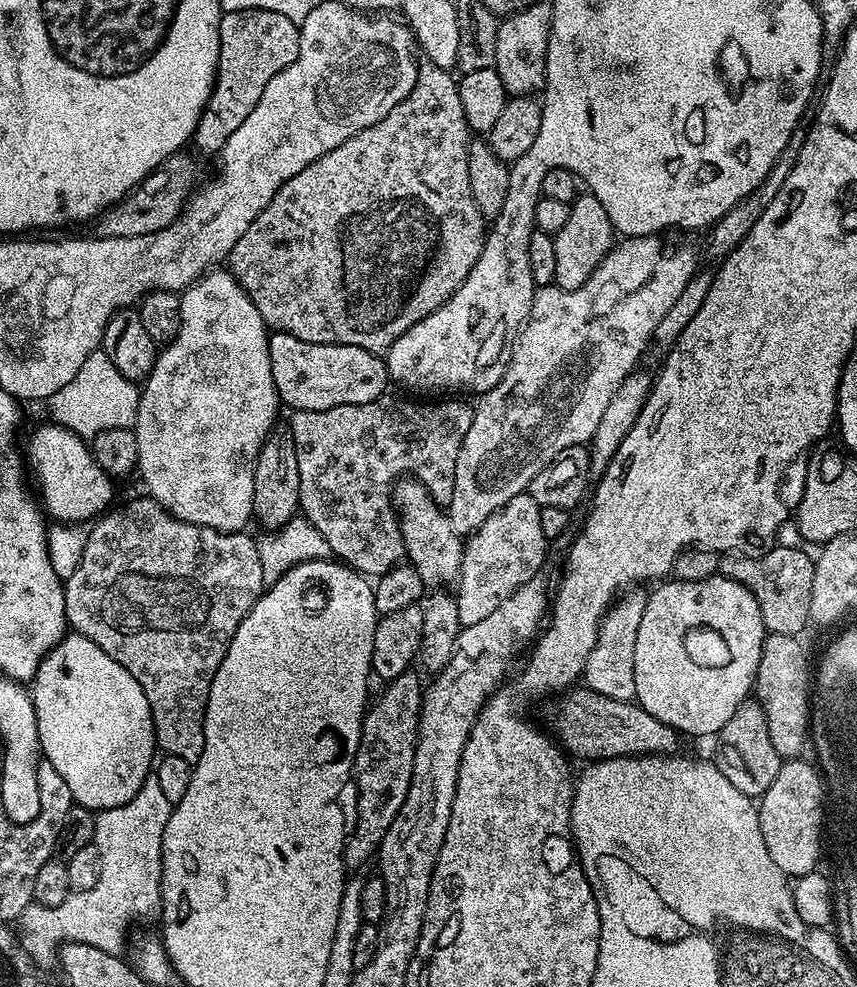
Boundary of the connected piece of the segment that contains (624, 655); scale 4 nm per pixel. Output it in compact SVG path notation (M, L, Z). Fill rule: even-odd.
M629 591L621 595L604 615L598 630L598 642L594 650L590 650L590 658L584 667L583 683L590 690L602 694L606 698L632 700L634 690L634 642L638 639L638 626L642 622L642 610L648 601L642 591Z

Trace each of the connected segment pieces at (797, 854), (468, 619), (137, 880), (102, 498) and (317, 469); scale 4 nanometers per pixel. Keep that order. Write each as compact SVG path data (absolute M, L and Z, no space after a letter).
M788 758L783 761L775 776L770 782L770 790L759 797L758 811L762 826L762 839L766 841L766 850L770 850L770 858L774 858L778 870L782 870L789 878L799 878L817 871L816 864L822 857L822 833L824 823L820 821L820 804L826 797L826 783L821 770L815 763L807 764L804 758Z
M527 492L518 494L506 502L482 526L478 531L463 541L464 553L462 554L462 566L460 567L460 579L455 591L456 605L458 606L458 618L461 625L482 622L482 618L490 618L504 602L506 598L514 595L526 582L530 582L535 576L541 575L540 567L548 556L550 541L542 534L541 506L534 502L534 498Z
M150 774L142 790L122 806L108 808L96 817L95 846L100 855L98 882L90 890L73 892L62 906L42 906L35 902L22 910L18 919L20 945L36 966L48 968L57 963L61 944L86 942L117 954L125 950L128 927L139 916L148 916L161 907L162 834L170 822L173 805L164 795L158 778Z
M47 423L29 434L28 452L26 448L26 464L31 475L32 472L36 475L43 511L51 519L53 516L56 522L80 522L76 520L88 519L91 521L113 503L113 477L107 476L102 466L98 466L91 447L81 437L75 436L61 424Z
M385 394L374 402L343 404L330 410L293 411L290 431L294 450L298 454L300 483L299 511L330 542L337 561L355 568L365 578L379 578L405 559L404 539L400 533L400 518L392 502L392 486L405 475L400 461L400 440L424 440L424 473L422 479L437 504L447 506L454 494L454 466L458 466L458 450L462 438L474 422L473 405L463 404L460 398L444 398L441 404L415 404Z

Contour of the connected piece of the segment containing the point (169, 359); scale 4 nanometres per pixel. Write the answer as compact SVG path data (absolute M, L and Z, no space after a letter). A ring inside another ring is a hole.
M209 270L194 281L189 288L184 289L180 296L181 324L178 326L177 334L171 343L165 343L159 349L156 357L156 365L148 373L140 388L140 401L138 402L138 414L134 431L138 442L138 476L144 479L147 495L151 496L156 503L164 507L170 515L182 522L190 522L198 526L213 528L219 532L238 532L247 529L253 519L252 503L254 502L254 470L258 462L258 454L266 442L266 438L274 430L272 424L276 420L276 408L278 409L278 397L274 378L270 370L270 350L268 349L268 338L270 329L265 324L262 314L250 302L246 290L232 273L227 270Z

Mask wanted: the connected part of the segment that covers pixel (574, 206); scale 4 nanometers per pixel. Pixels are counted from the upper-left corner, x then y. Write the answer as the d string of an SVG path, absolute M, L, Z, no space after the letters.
M591 194L577 195L569 207L566 226L554 233L555 287L569 292L578 290L578 286L586 283L602 258L606 258L608 251L614 247L612 236L614 237L614 229L606 214L606 206L602 206L602 202L598 202L598 198Z

